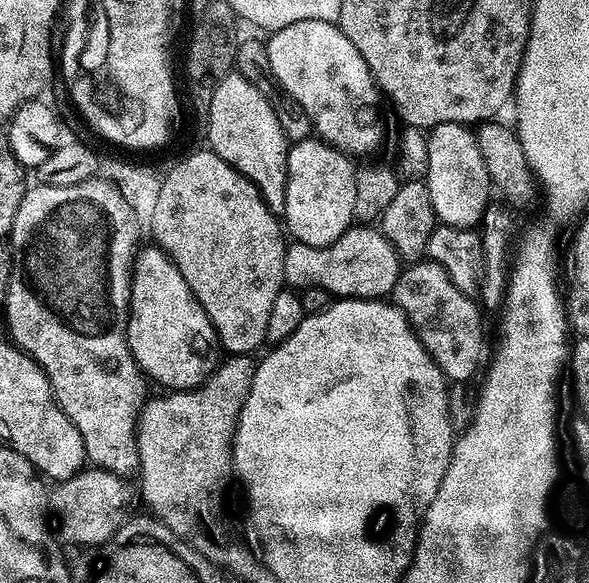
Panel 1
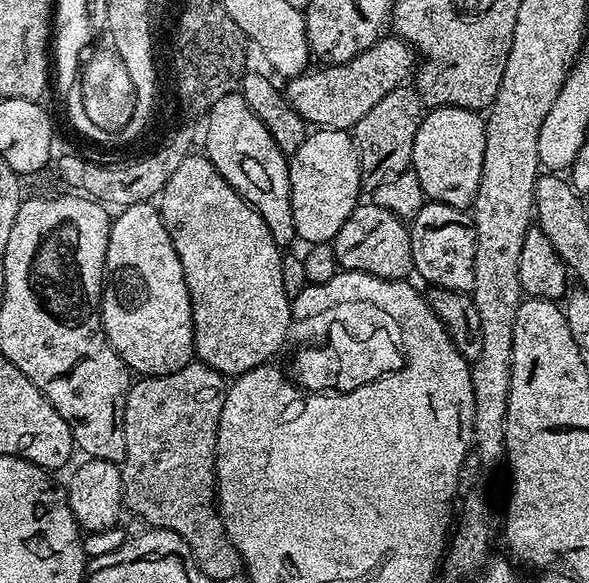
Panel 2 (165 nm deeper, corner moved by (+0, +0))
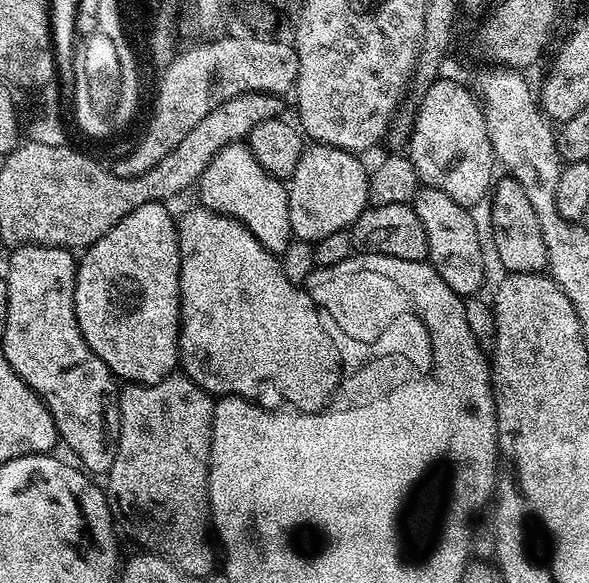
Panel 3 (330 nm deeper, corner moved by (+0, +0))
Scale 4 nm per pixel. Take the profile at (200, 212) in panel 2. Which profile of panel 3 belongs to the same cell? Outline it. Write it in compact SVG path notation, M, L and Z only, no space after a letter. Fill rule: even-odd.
M203 206L195 207L178 220L180 238L180 355L178 364L183 375L189 376L195 384L202 386L202 390L206 390L216 398L240 396L244 400L251 400L269 410L283 405L280 403L285 400L288 403L285 405L296 405L299 411L314 411L318 405L325 402L325 397L329 396L329 392L333 392L340 385L342 379L340 355L332 341L329 329L327 327L324 329L325 321L322 319L322 315L314 306L307 291L294 282L290 282L290 278L286 278L286 274L282 274L282 266L276 255L270 250L266 250L266 246L262 246L262 242L258 242L258 238L254 238L254 234L250 234L250 230L246 230L246 226L242 222L217 212L211 212L210 209ZM240 328L244 328L244 352L240 352L240 340L236 337Z

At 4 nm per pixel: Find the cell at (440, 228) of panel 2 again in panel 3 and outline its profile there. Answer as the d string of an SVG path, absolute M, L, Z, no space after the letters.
M427 186L417 190L411 205L414 214L418 214L418 222L422 222L422 230L426 230L427 263L454 294L461 298L475 297L484 284L484 252L480 249L480 232L476 229L473 213L458 206L458 202L442 194L442 190Z

